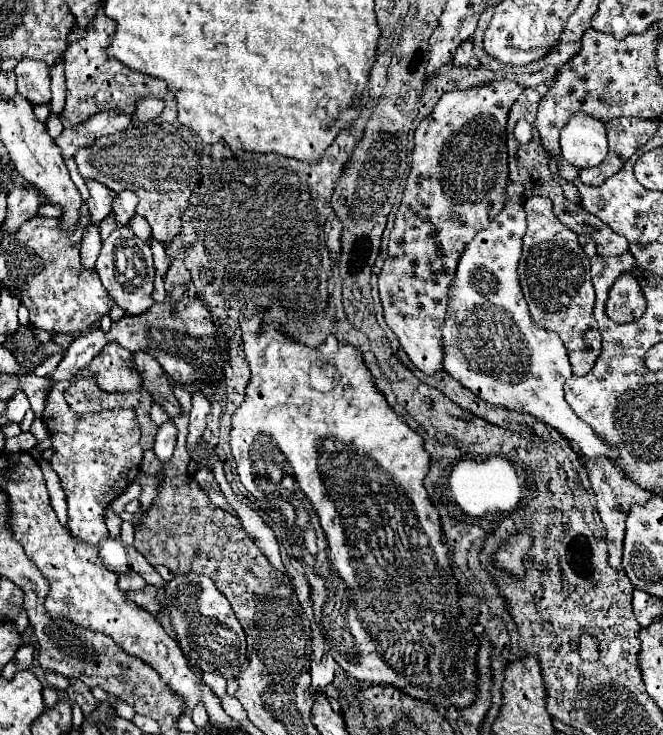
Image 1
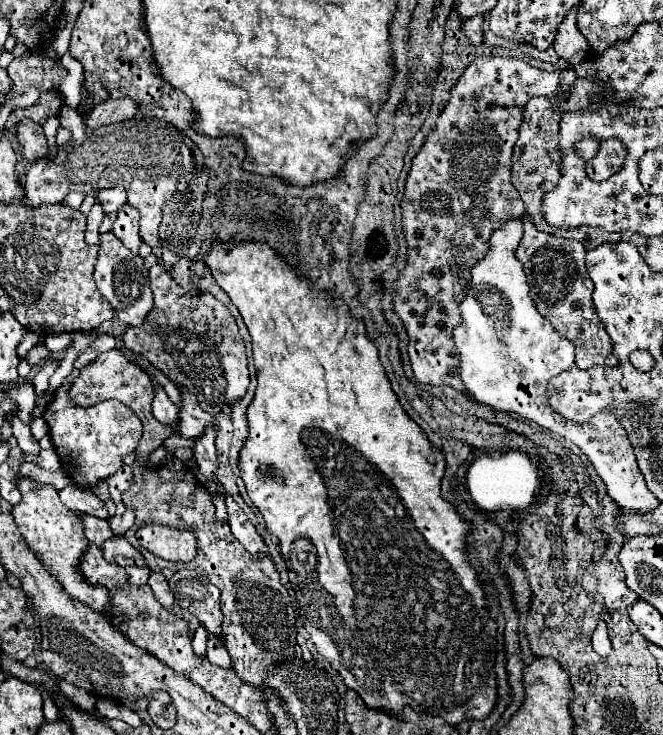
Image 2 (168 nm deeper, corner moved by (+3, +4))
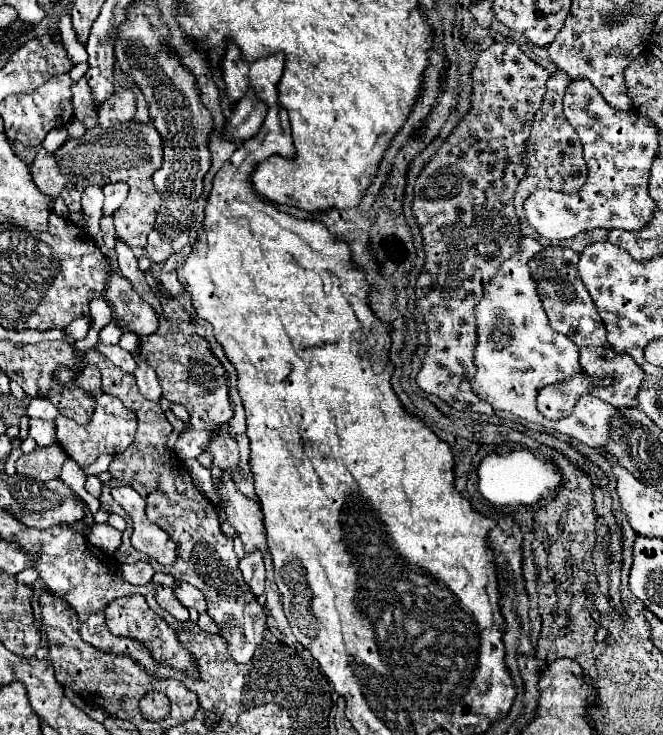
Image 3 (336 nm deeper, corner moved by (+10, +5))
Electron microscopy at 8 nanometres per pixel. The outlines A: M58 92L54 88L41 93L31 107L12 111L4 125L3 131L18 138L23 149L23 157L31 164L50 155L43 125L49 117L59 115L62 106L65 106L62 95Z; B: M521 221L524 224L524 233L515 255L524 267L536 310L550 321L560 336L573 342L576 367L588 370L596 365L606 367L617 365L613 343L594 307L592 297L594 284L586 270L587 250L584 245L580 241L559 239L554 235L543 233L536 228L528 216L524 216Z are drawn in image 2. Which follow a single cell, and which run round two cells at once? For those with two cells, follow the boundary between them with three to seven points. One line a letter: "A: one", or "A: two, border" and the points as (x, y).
A: two, border (42, 126), (29, 119), (25, 119), (16, 127), (16, 135)
B: one

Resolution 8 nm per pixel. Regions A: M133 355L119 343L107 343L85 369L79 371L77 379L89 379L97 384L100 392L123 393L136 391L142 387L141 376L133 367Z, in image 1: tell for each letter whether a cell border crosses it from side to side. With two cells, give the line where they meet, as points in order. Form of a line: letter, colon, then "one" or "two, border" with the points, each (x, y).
A: one

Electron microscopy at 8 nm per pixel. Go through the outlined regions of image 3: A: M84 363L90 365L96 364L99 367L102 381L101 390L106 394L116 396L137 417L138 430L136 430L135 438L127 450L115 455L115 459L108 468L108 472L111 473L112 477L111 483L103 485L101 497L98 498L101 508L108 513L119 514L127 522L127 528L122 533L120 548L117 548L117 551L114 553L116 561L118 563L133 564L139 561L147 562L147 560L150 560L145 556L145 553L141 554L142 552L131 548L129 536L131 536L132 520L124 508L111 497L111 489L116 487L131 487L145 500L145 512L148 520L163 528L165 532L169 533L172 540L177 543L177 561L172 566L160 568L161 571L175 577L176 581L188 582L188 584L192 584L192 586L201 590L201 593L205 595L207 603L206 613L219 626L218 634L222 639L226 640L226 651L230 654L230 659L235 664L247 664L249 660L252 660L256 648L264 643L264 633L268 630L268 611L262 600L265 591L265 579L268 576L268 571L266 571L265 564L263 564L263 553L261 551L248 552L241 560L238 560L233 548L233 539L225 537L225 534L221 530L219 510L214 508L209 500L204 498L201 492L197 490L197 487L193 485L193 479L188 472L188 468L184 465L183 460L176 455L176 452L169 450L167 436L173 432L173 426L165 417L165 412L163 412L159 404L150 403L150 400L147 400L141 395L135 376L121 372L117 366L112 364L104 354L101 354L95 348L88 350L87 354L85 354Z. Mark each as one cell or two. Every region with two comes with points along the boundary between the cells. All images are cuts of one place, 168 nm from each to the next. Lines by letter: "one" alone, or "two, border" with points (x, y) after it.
A: two, border (238, 560), (242, 578), (251, 590), (261, 598)

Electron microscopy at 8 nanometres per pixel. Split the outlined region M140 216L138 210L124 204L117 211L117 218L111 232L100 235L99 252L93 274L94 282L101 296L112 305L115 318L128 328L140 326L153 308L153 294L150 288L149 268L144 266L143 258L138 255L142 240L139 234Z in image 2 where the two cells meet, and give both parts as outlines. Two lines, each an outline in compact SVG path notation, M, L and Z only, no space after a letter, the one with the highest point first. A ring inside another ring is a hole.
M124 204L124 206L117 211L117 218L111 231L133 254L139 253L138 249L140 249L142 243L139 234L139 221L140 216L138 210L131 205Z
M107 232L100 235L99 252L93 274L94 282L101 296L109 301L109 305L112 305L117 321L127 325L128 328L142 325L146 315L153 308L148 271L149 268L144 266L143 258L133 254L114 233Z

